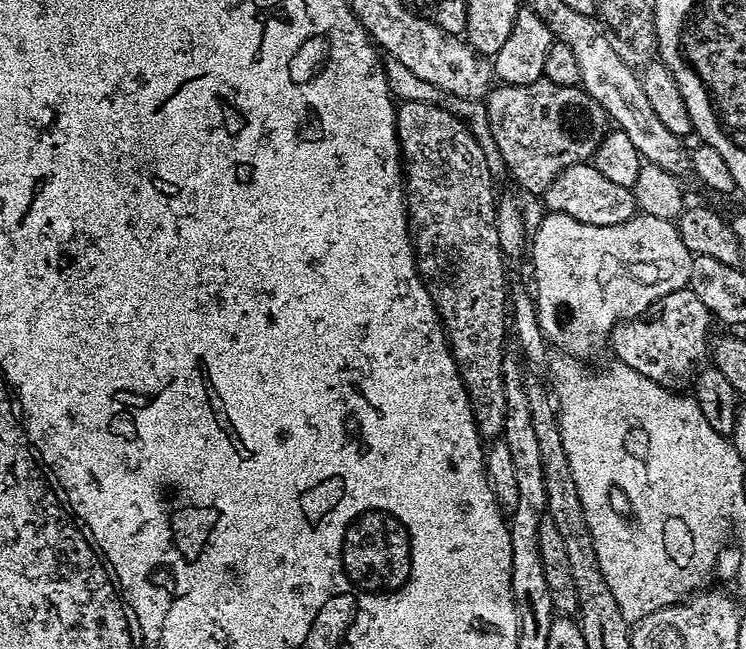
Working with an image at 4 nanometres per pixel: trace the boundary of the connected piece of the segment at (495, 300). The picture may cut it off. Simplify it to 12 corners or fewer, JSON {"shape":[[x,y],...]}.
{"shape":[[439,103],[396,110],[416,268],[476,428],[503,433],[498,195]]}

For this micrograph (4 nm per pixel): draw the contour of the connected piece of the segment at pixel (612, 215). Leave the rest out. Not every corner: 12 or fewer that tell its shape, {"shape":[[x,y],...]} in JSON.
{"shape":[[590,162],[570,166],[545,192],[551,212],[592,226],[638,212],[633,189]]}

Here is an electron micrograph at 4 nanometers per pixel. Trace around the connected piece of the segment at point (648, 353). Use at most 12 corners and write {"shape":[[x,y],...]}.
{"shape":[[679,288],[610,333],[619,363],[684,390],[714,318]]}

